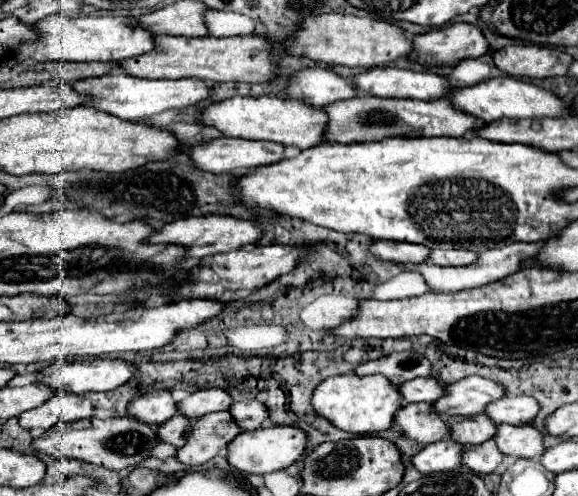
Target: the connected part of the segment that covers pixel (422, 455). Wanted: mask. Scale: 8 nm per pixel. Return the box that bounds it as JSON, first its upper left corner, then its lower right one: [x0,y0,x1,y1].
[412,438,460,474]

